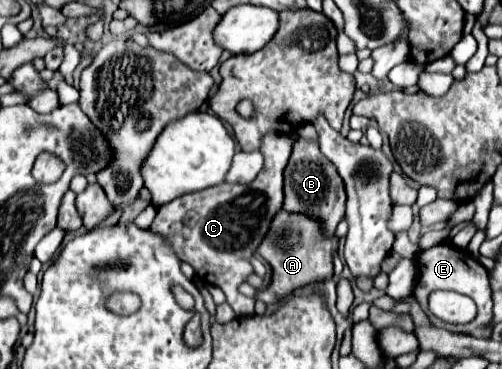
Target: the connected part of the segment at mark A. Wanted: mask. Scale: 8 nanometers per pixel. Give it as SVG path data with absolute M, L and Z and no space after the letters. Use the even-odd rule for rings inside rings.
M278 210L274 220L270 222L270 228L268 228L268 234L264 236L264 240L260 242L258 246L258 254L272 266L272 282L266 290L258 292L256 294L256 300L262 300L262 302L278 302L282 296L290 294L292 290L308 284L308 282L316 282L316 280L324 280L324 278L330 278L332 276L332 260L334 260L334 254L338 250L338 238L320 238L320 226L316 226L316 222L312 222L312 218L304 218L304 214L288 214L286 210Z

